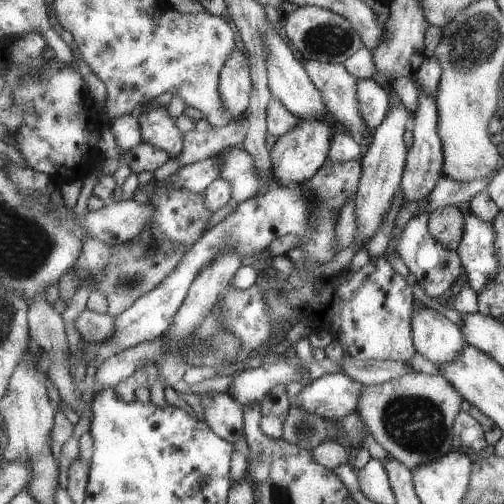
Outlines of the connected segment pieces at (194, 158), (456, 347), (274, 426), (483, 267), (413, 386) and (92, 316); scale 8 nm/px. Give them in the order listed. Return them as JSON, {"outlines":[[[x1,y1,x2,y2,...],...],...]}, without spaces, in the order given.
{"outlines":[[[242,117,237,123,233,122,230,123,228,126,225,127,213,127,209,132,198,132,197,130,193,129,187,133,184,134,184,148,183,148,183,153,175,158,179,163,180,167,177,171,180,170,180,168,187,167,188,165,193,165,196,164,197,162,203,161,204,159,213,157,214,155,217,155,218,153,221,153,222,151,225,151,229,147,239,147,243,148,243,145,246,140,246,135,248,134,248,119,245,117]],[[423,304,414,312,412,330,418,354,435,365,455,363,468,348,460,326]],[[285,385,274,387,262,401,262,430,275,439,283,438,284,427,292,410,291,400,287,396,285,387]],[[468,202,460,207,465,214,465,233,458,249,463,267,468,276,468,283,478,294,495,283,495,278,499,273,500,259,498,258,497,234,492,222,483,222,472,214]],[[408,373,381,385,364,385,358,412,376,442,411,471,454,451,454,427,464,397,444,375]],[[85,310,82,316,79,316,76,326,87,342,103,343,115,336,116,323,117,320,108,313,97,314,97,312]]]}

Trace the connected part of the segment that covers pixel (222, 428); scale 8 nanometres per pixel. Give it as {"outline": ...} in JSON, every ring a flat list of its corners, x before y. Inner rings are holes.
{"outline":[[225,393,201,397,205,421,227,443,235,445,244,436,244,406]]}

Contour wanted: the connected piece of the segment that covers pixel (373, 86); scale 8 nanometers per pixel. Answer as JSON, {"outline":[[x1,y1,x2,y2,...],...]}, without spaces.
{"outline":[[362,79,358,82,361,115,373,132,389,115,392,108,391,92,374,79]]}

